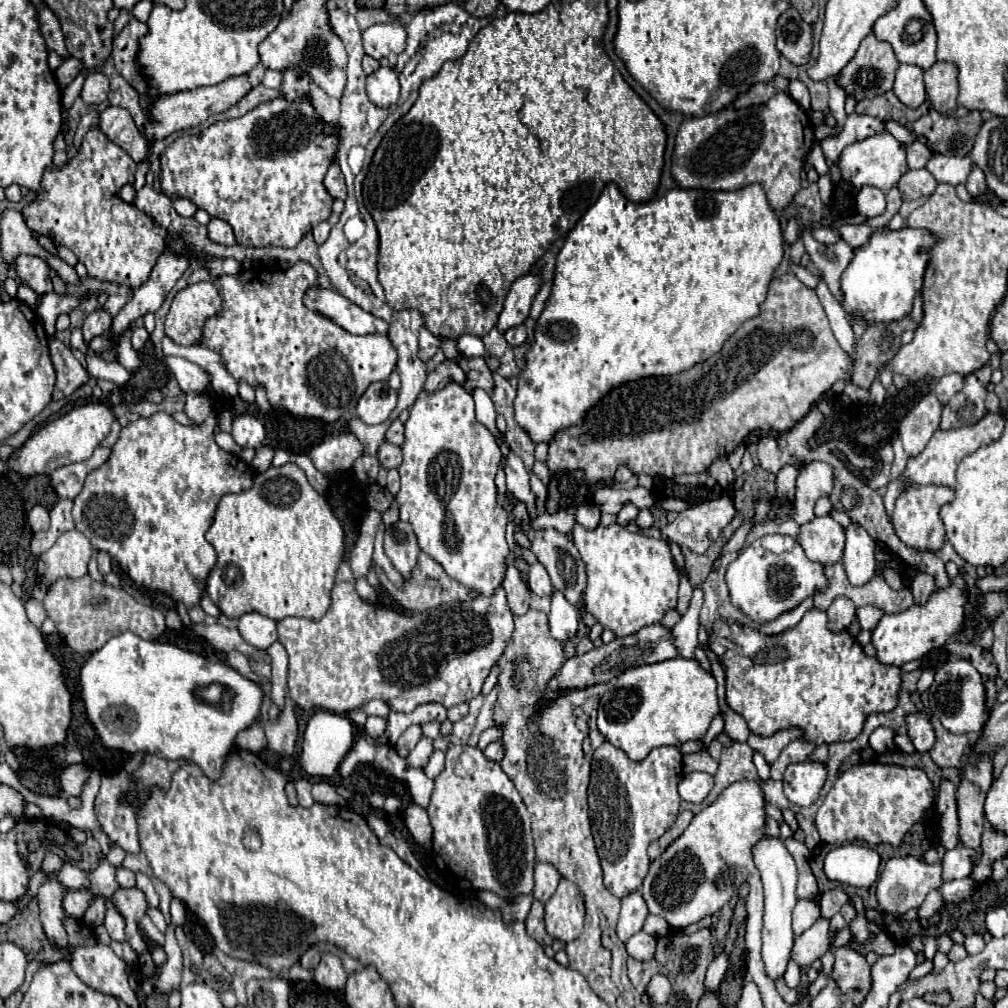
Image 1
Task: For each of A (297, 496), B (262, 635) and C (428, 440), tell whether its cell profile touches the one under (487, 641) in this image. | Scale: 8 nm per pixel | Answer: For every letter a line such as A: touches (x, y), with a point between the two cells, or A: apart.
A: touches (307, 617)
B: touches (276, 631)
C: touches (493, 592)

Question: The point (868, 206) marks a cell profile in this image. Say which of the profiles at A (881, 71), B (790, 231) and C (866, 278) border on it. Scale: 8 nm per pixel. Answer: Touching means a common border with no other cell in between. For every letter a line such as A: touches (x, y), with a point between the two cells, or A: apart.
A: apart
B: apart
C: apart

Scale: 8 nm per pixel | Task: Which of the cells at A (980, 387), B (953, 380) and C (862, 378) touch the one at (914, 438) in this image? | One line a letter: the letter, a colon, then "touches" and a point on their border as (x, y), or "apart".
A: touches (941, 416)
B: touches (936, 396)
C: apart

